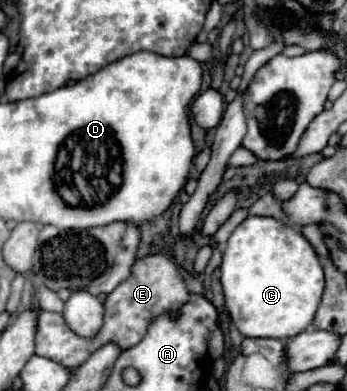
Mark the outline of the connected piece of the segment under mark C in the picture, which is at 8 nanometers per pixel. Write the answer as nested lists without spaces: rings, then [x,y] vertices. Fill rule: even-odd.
[[[247,216],[227,240],[221,286],[227,312],[243,336],[291,338],[313,322],[325,278],[317,252],[301,232],[275,218]]]

